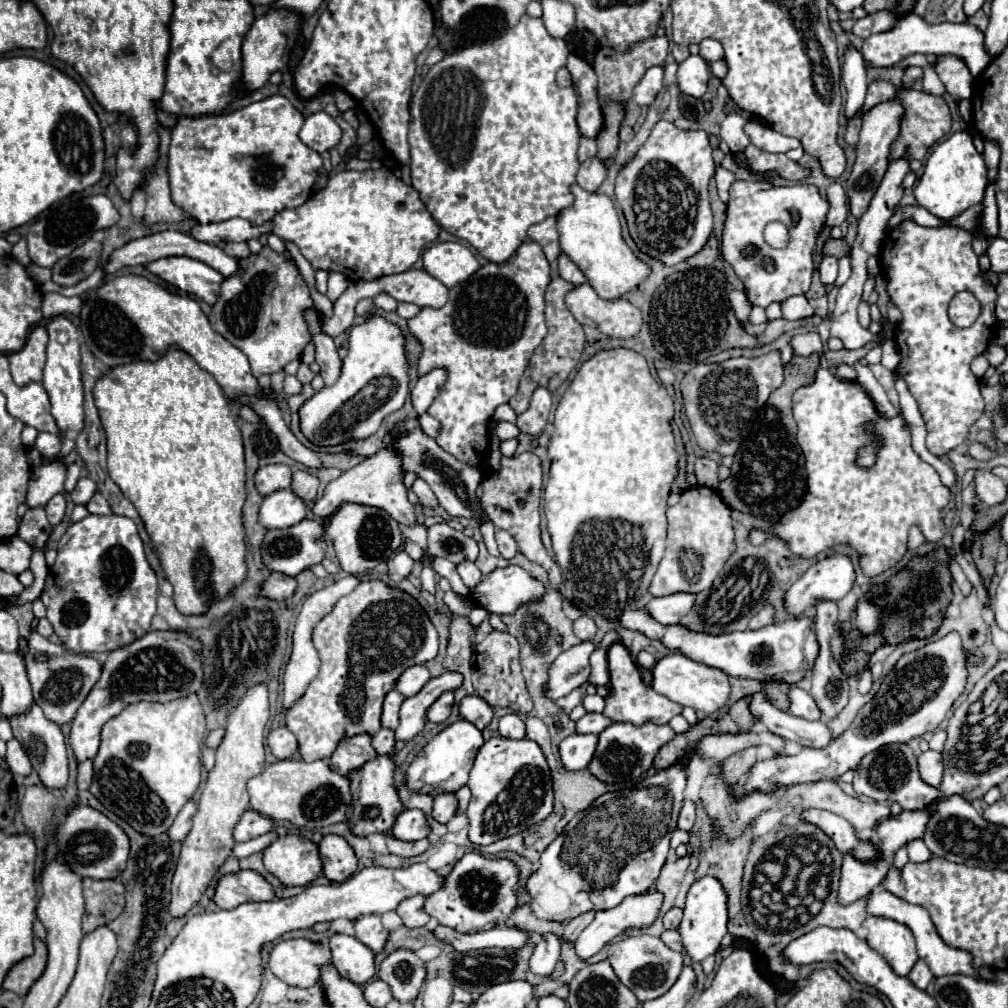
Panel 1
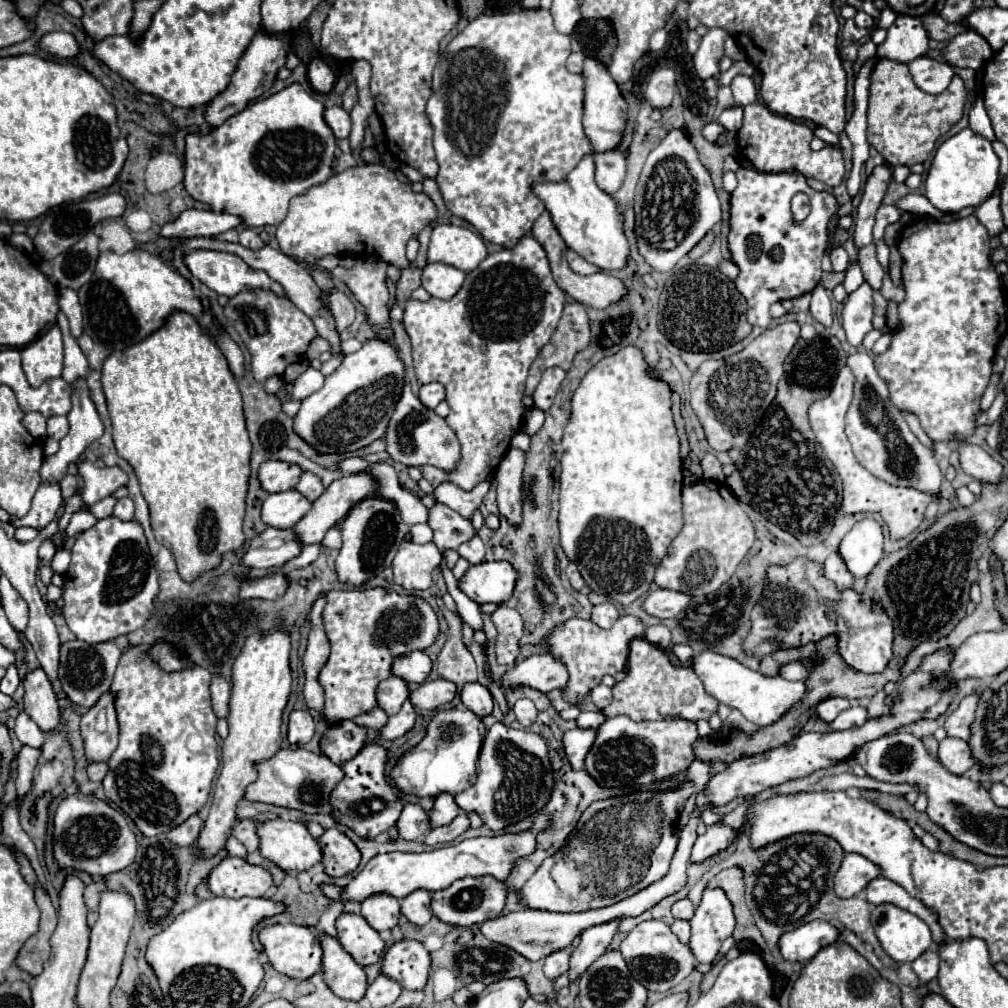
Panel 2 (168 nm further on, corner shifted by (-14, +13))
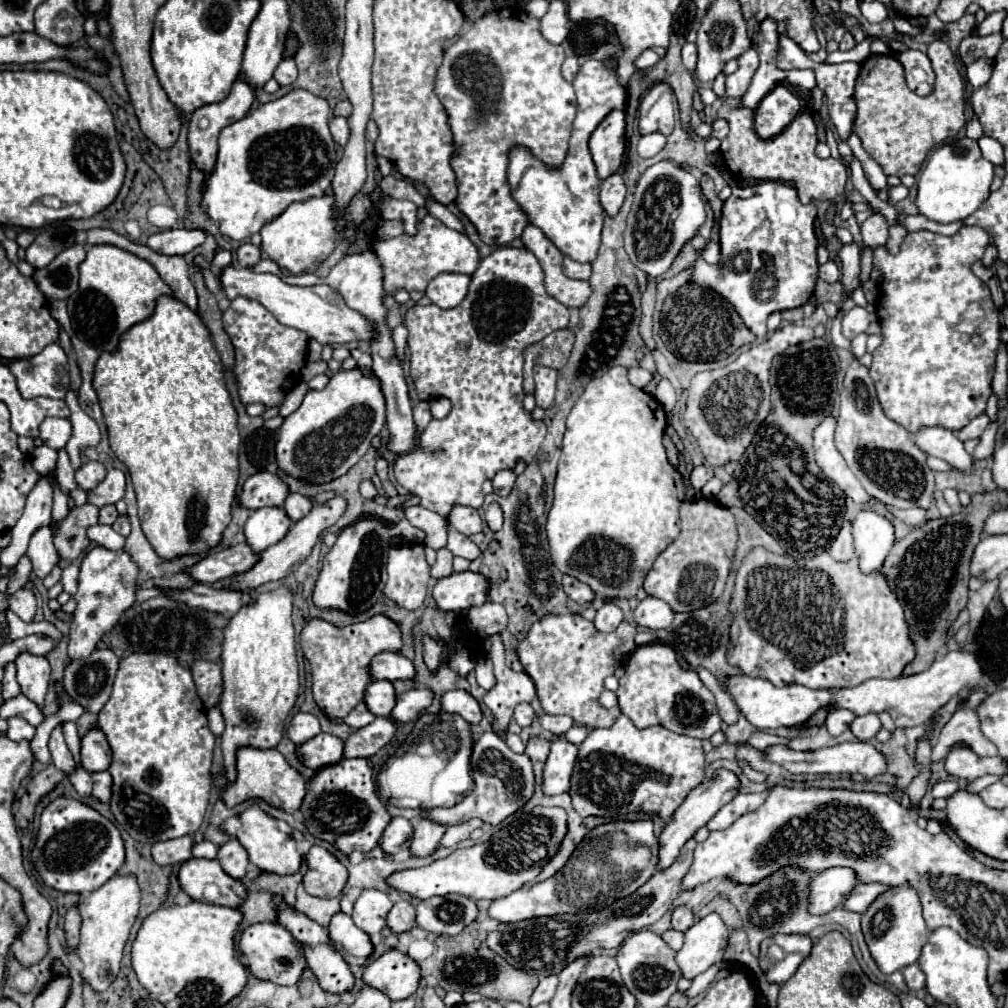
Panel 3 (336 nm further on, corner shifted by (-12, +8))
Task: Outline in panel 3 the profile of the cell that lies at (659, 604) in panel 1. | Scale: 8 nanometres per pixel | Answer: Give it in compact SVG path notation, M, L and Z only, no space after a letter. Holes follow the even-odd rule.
M646 597L640 601L640 605L634 609L634 621L648 629L666 629L674 619L674 611L670 605L656 597Z

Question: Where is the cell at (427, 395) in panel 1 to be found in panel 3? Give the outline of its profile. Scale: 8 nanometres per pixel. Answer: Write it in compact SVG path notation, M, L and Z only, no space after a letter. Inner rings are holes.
M418 401L414 405L414 421L418 431L424 431L424 427L430 423L432 415L430 415L430 401Z

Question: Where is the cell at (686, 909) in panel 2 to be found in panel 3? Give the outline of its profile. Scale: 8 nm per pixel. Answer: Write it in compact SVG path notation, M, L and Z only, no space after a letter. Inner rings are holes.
M676 907L672 911L672 929L678 929L678 931L686 931L690 929L694 923L694 911L688 909L688 907Z

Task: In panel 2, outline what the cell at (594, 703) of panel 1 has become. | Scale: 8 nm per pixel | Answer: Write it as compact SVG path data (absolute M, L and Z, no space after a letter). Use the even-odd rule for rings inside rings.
M600 684L600 686L596 686L596 688L592 690L590 698L592 698L594 706L596 706L598 710L602 710L604 706L608 706L608 704L612 702L612 688L608 688L608 686Z

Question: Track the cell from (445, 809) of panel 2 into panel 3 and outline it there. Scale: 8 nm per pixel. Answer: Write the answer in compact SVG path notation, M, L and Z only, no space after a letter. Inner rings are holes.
M420 817L420 821L414 823L414 839L410 845L412 855L420 855L420 857L430 855L440 845L444 831L446 825L430 821L428 817Z

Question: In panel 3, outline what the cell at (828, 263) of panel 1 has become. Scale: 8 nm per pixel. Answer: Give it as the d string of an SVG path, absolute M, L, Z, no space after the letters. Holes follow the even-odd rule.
M828 261L824 265L820 265L820 279L828 281L828 283L834 283L840 279L840 267L836 261Z

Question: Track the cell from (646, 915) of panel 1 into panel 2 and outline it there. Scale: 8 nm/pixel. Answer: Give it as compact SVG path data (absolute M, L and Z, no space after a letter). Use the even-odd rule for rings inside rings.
M614 920L614 922L608 922L608 924L592 926L592 928L588 928L588 930L582 932L578 946L576 946L576 948L572 950L572 954L570 954L570 968L568 968L570 984L572 984L594 960L598 960L598 958L606 952L612 936L616 934L618 924L620 924L620 920Z

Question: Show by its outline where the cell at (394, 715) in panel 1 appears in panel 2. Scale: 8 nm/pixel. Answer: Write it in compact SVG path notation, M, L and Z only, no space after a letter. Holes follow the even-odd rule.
M388 676L386 680L382 680L382 684L378 684L376 700L378 700L378 706L386 714L396 714L400 710L400 706L404 704L404 700L408 698L408 694L410 694L410 690L402 678Z

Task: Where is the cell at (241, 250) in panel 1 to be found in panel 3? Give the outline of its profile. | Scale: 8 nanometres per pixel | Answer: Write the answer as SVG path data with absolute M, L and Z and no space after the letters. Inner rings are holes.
M242 243L240 247L238 247L238 251L236 251L236 255L238 255L238 263L242 265L242 267L252 267L252 265L256 265L258 261L260 261L260 249L256 247L256 245L252 245L252 243Z

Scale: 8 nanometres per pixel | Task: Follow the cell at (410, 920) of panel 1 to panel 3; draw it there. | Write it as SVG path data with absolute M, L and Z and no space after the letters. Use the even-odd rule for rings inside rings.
M398 901L388 913L388 927L392 933L404 933L416 927L416 907L410 901Z

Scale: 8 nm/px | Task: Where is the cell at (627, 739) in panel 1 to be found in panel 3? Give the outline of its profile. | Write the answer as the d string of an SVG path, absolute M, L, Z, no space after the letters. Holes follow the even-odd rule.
M620 715L612 727L592 729L590 735L582 741L572 773L570 797L576 813L580 813L582 817L602 815L608 819L622 819L628 813L640 813L670 819L672 813L678 809L678 805L688 797L688 793L702 781L704 781L704 749L700 739L672 733L660 725L638 729L626 715Z

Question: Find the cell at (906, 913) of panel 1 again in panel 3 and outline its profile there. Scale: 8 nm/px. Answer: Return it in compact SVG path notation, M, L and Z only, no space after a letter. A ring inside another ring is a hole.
M858 883L856 889L852 889L848 901L844 903L844 909L864 913L872 905L872 901L886 891L888 891L888 887L880 885L880 883Z

